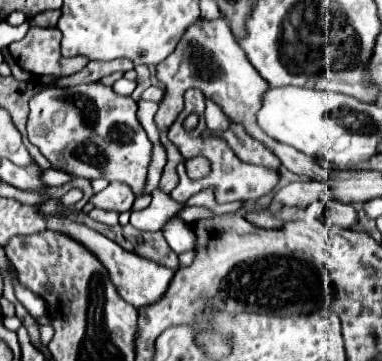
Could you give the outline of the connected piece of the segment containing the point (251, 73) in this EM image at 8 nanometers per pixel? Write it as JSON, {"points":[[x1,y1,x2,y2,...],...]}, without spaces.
{"points":[[199,18,197,24,193,24,193,28,189,28,189,32,185,32,185,36,181,38,181,44,177,44,175,52,171,56,167,56,161,64,157,64,157,78,165,84,165,90,167,90,167,96,159,104,159,110,155,114,155,124,159,130,169,128,173,124,173,120,181,112,183,94,187,88,209,86,209,100,213,100,217,106,221,106,223,114,231,122,241,124,249,132,249,136,253,136,255,140,265,144,281,160,283,166,287,166,291,172,295,172,299,176,307,176,311,180,325,182,325,168,321,168,317,164,317,160,313,160,311,156,305,156,303,152,299,152,287,144,279,144,275,138,267,136,259,128,257,108,261,108,261,100,263,100,263,94,269,90,269,84,265,80,261,80,261,76,257,76,257,70,249,64,249,60,245,60,245,52,241,52,239,44,235,42,235,36,225,20,209,22,209,20]]}

